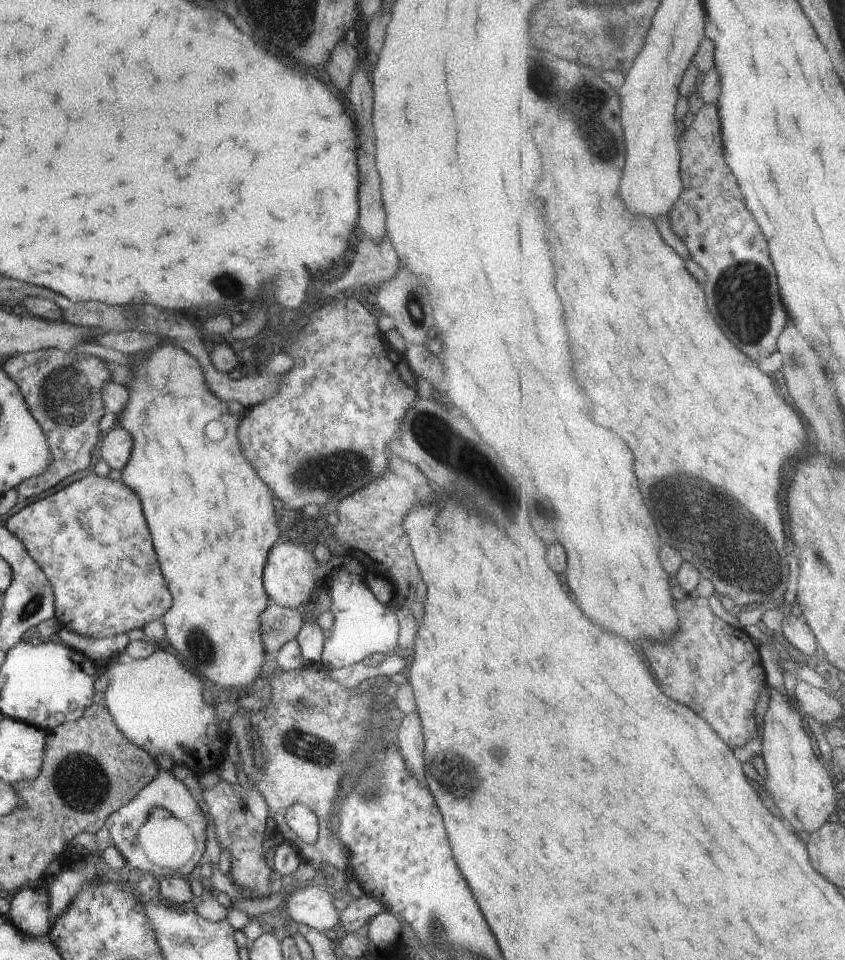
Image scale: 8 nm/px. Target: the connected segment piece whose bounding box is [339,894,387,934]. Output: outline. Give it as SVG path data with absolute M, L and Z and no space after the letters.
M363 895L357 899L348 899L348 906L339 912L339 928L341 933L354 933L360 930L371 918L376 914L380 914L382 910L386 911L380 902L376 902L374 898Z

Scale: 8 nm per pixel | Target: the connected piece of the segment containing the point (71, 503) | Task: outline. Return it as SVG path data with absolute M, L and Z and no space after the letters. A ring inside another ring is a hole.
M92 473L51 496L29 504L8 518L5 527L24 544L26 552L48 578L48 584L52 584L55 618L61 628L90 638L106 638L136 628L143 629L148 622L164 616L170 608L172 596L152 550L140 499L121 480L100 478Z

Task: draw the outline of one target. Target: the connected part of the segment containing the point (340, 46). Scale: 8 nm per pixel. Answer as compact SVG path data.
M345 38L340 40L336 44L336 48L332 50L328 66L326 66L330 79L334 82L336 88L346 90L350 86L350 79L352 74L354 74L354 70L356 70L357 64L358 52L355 46L348 44Z

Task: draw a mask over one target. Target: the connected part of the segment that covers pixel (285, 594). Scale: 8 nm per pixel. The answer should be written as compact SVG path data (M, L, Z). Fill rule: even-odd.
M278 541L276 548L270 550L268 558L266 558L266 566L264 566L264 588L266 594L276 604L291 609L305 609L306 605L312 599L312 592L316 585L325 585L325 579L334 572L352 572L358 576L364 576L364 567L362 563L354 556L331 556L331 559L326 564L320 564L314 557L311 547L306 543L292 543Z

